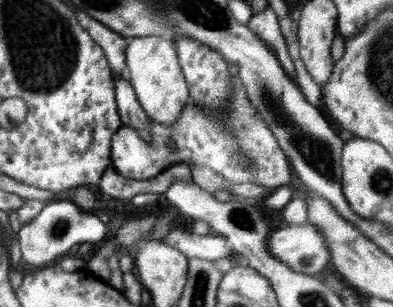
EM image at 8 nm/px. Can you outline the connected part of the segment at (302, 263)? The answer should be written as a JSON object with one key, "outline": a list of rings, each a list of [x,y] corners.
{"outline":[[[309,222],[274,231],[265,244],[276,260],[300,274],[318,276],[331,259],[322,234]]]}

